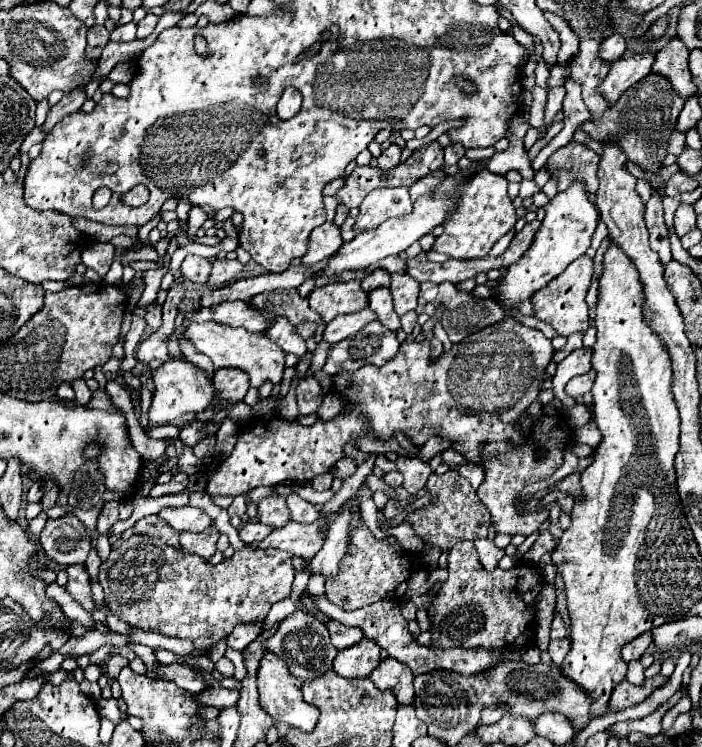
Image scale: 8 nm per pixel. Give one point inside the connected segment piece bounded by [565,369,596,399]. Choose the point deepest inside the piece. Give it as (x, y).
(578, 386)

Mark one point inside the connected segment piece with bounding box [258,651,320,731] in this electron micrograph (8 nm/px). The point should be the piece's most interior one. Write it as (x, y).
(280, 694)

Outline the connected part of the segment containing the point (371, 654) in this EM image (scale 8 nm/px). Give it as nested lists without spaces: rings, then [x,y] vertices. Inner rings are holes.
[[[364,637],[360,643],[338,651],[334,671],[342,677],[368,677],[380,661],[380,645],[374,639]]]

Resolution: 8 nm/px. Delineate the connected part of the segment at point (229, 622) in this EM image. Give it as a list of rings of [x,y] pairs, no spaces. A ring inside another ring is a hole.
[[[132,535],[118,549],[112,549],[110,557],[100,565],[100,585],[104,587],[106,603],[112,613],[126,621],[134,629],[148,629],[164,633],[166,637],[190,639],[196,649],[208,651],[218,641],[226,639],[240,623],[262,623],[270,607],[290,595],[294,581],[292,555],[280,549],[254,549],[242,547],[230,559],[210,565],[202,557],[184,553],[182,549],[166,545],[162,539],[148,535]]]

